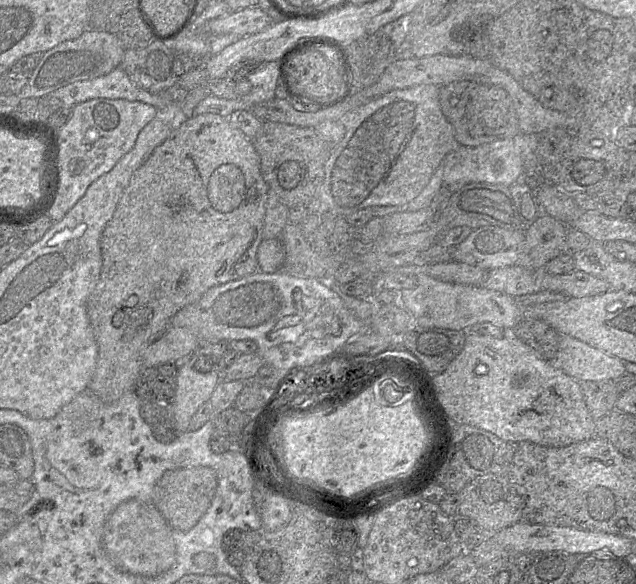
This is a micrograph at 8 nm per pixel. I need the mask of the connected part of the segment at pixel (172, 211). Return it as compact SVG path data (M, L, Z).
M213 113L193 115L183 122L163 143L156 147L147 161L133 173L112 218L101 235L102 267L100 278L86 303L87 315L98 348L96 367L87 387L88 391L107 404L116 402L127 392L134 392L134 385L142 368L141 351L153 337L170 325L171 318L179 310L198 301L214 286L260 271L257 250L263 240L268 197L269 186L261 172L260 156L255 150L251 139L233 126L228 117Z

